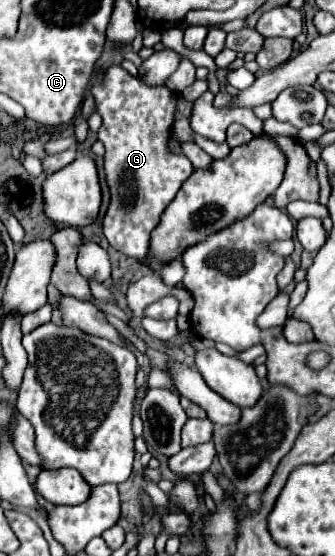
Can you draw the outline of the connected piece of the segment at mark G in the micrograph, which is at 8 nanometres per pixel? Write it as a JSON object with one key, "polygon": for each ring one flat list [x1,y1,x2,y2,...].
{"polygon":[[111,66,103,82,97,82,91,86,91,94,95,98,95,112,101,114,103,118,103,124,97,136,105,146,105,178,107,178,109,194,111,194,111,202,103,218,103,234,115,250,143,262,149,252,151,230,159,224,159,216,175,198,181,184,193,174,193,166,189,158,183,152,175,154,169,148,179,94,171,92,165,86,149,86,137,76,131,76,121,66]]}

